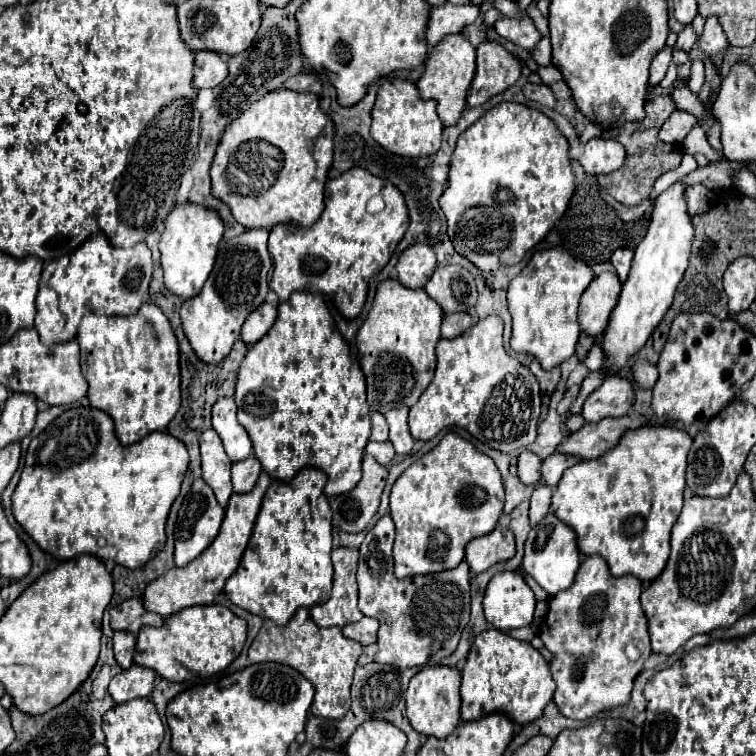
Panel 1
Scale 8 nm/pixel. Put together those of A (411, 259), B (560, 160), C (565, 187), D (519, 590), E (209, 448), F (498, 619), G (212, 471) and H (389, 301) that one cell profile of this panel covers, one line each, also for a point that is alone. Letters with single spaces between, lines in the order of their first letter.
A
B C
D F
E G
H

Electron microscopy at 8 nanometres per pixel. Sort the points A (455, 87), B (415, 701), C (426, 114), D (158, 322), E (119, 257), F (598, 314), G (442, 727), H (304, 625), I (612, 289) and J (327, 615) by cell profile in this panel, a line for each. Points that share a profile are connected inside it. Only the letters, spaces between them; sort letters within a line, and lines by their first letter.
A
B G
C
D
E
F I
H
J

